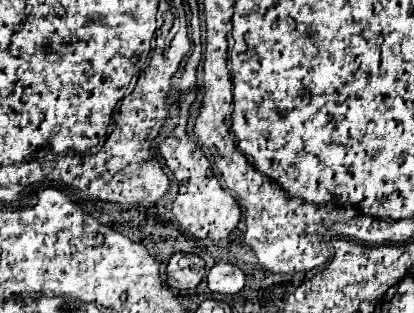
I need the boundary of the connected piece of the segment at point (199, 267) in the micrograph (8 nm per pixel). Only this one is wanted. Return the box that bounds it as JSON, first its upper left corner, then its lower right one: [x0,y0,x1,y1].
[166,252,204,290]

